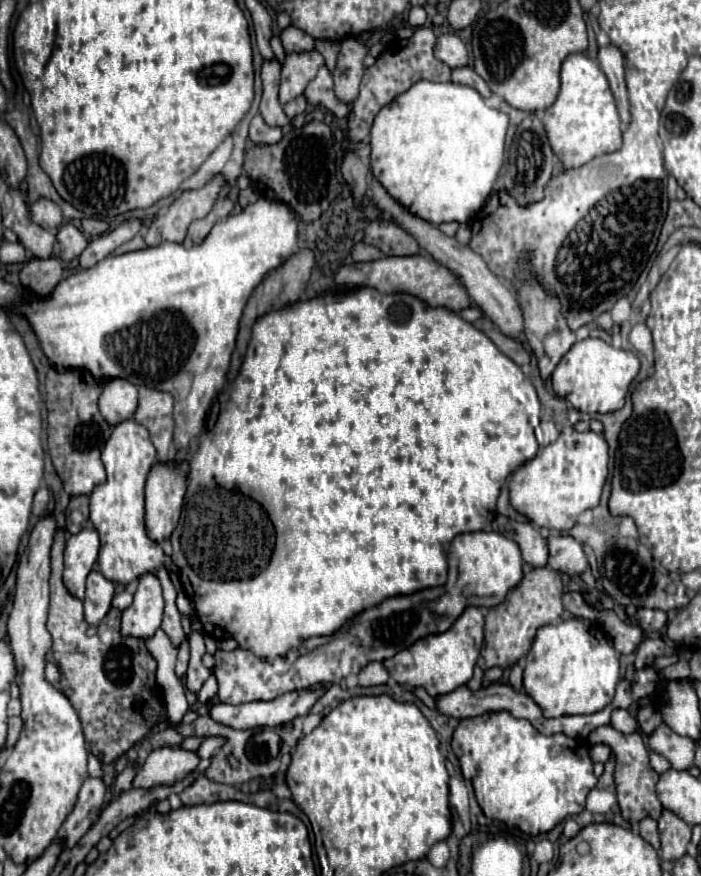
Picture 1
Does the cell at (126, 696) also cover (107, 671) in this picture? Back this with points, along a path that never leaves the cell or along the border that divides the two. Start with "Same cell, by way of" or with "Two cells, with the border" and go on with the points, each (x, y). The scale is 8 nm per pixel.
Same cell, by way of (119, 684)

